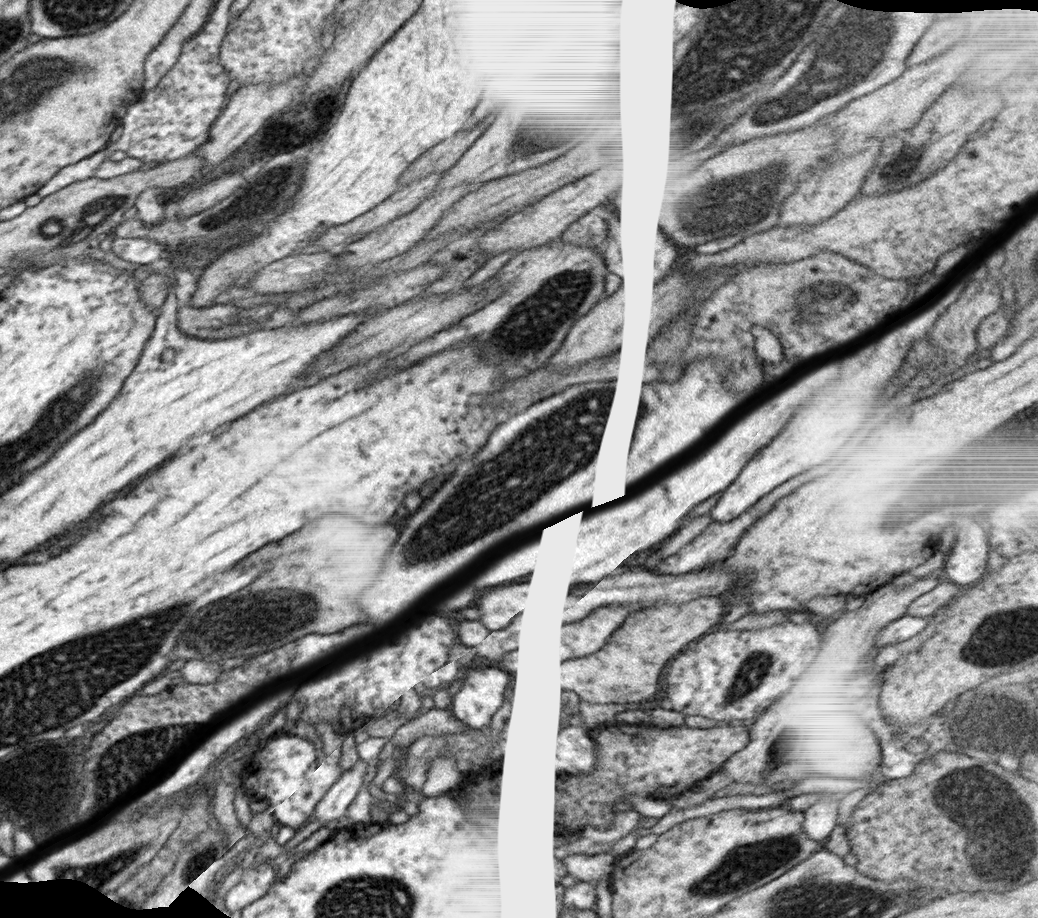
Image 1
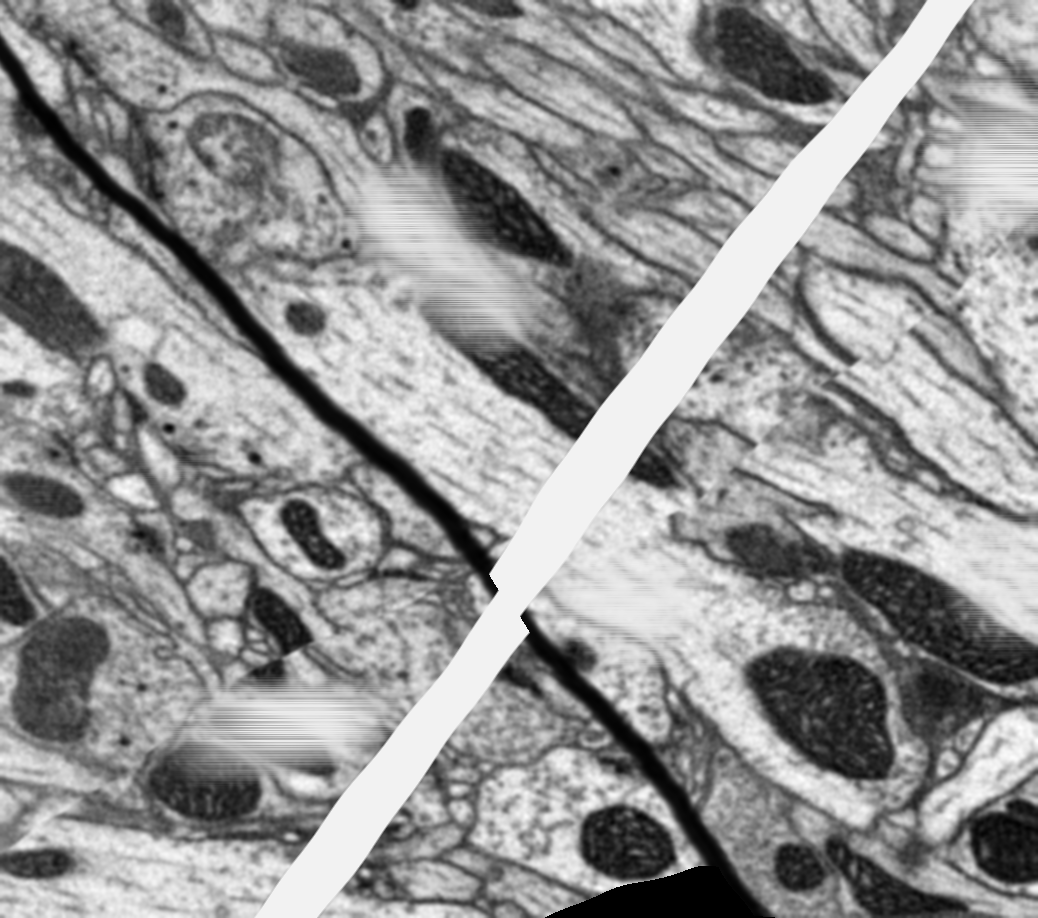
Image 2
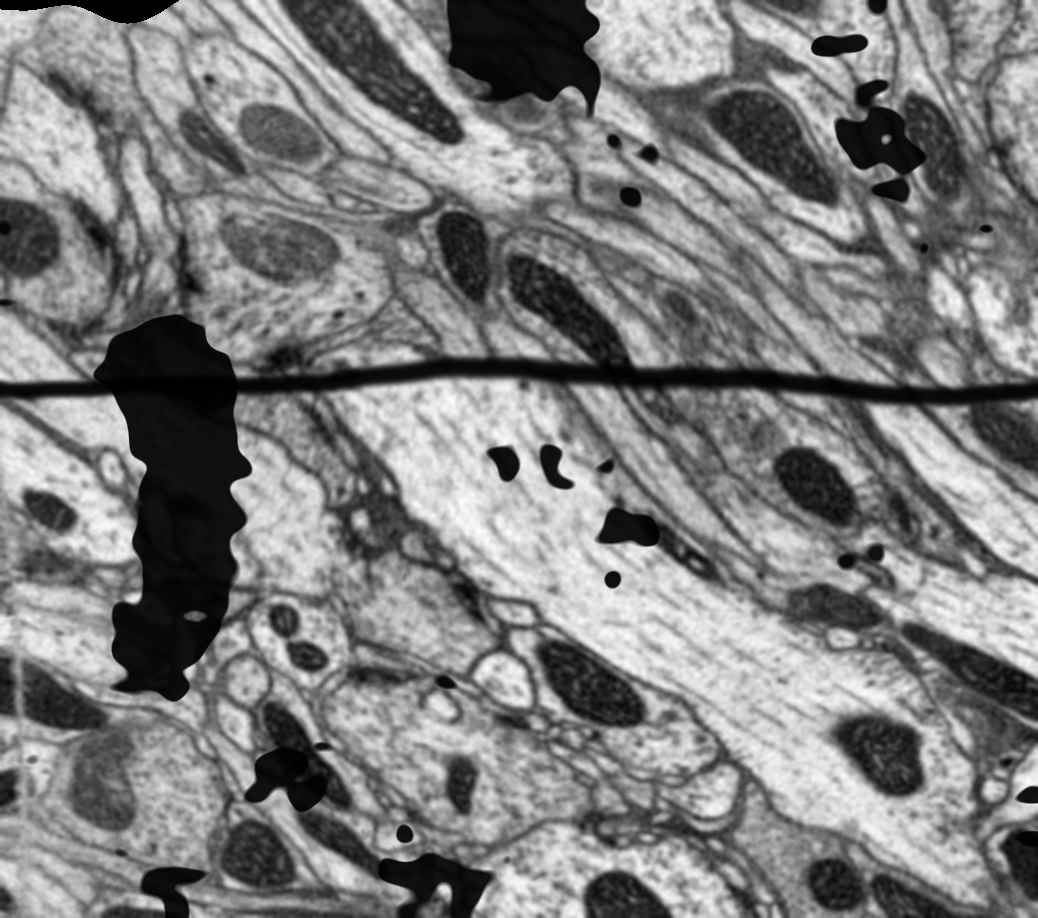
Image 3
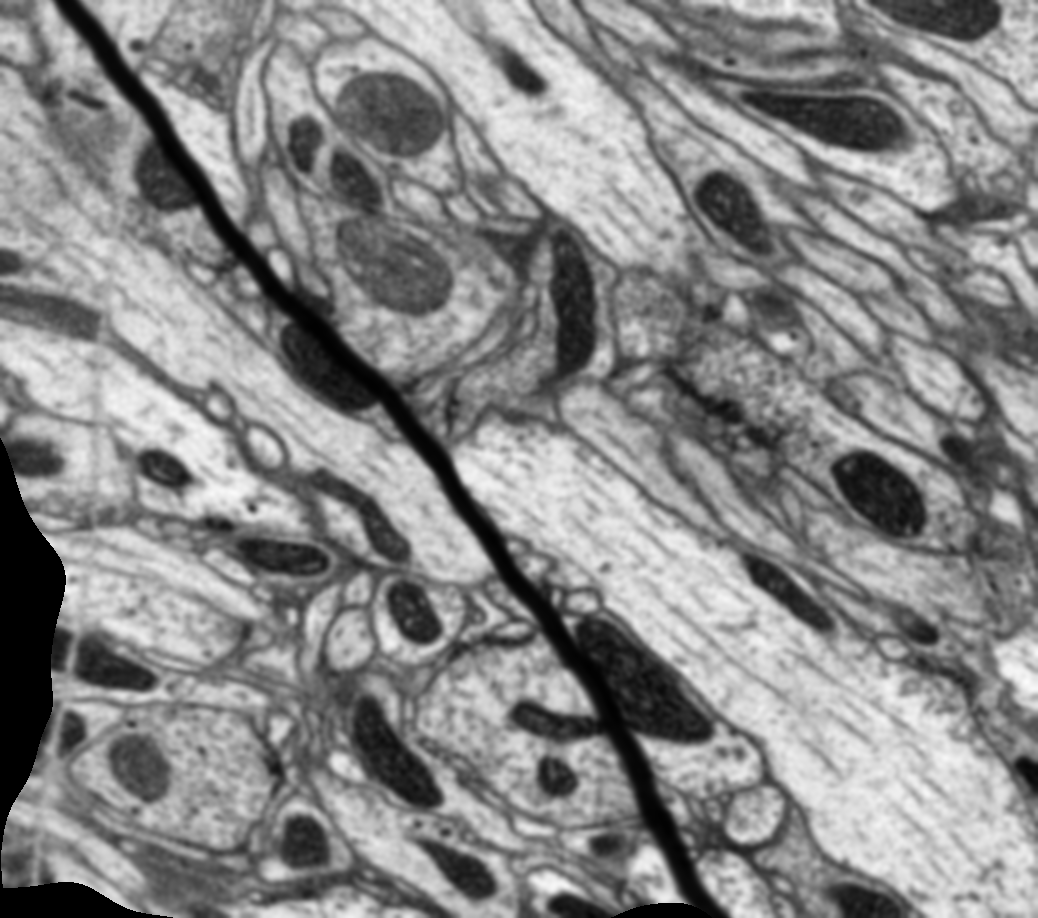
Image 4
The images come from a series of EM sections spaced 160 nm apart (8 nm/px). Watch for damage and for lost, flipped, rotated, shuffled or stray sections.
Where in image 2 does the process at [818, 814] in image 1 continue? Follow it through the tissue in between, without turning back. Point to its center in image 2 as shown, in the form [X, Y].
[225, 636]

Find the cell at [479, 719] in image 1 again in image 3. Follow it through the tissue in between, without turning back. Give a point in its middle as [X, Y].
[501, 677]

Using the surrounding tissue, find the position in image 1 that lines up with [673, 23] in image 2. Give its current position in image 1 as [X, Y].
[356, 170]

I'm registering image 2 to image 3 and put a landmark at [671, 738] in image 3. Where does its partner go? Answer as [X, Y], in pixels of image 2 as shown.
[637, 704]

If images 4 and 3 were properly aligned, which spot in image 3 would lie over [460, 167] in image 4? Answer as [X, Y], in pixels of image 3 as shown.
[359, 183]

